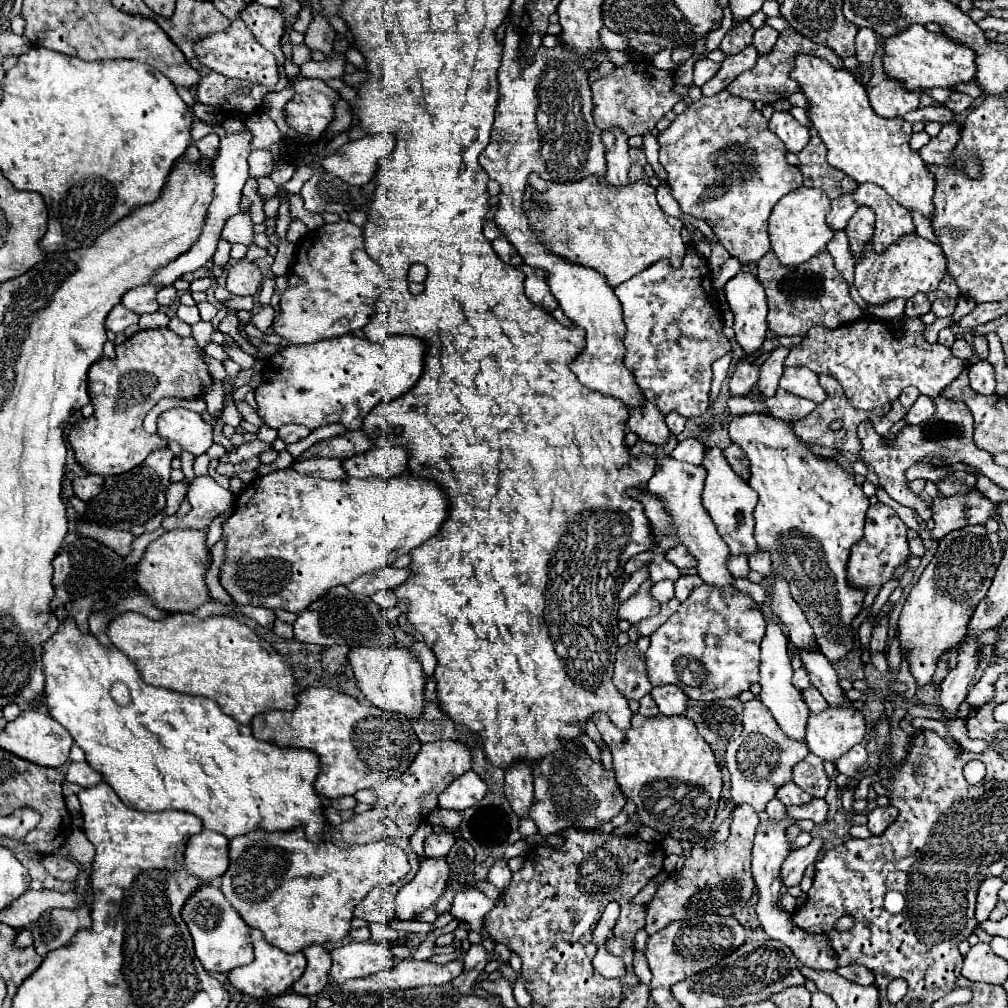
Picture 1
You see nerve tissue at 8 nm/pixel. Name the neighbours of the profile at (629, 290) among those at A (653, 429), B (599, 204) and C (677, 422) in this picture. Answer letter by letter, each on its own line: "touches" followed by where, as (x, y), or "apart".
A: touches (655, 407)
B: touches (654, 263)
C: touches (677, 413)

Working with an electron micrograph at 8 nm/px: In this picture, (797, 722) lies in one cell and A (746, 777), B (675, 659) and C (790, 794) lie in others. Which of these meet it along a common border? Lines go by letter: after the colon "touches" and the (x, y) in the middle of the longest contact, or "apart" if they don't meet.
A: touches (777, 722)
B: touches (760, 650)
C: apart

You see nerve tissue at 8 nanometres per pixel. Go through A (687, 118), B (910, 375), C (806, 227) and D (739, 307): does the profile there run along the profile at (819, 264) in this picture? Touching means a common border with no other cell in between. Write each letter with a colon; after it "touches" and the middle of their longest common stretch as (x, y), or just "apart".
A: touches (762, 255)
B: touches (834, 328)
C: touches (793, 264)
D: touches (766, 301)

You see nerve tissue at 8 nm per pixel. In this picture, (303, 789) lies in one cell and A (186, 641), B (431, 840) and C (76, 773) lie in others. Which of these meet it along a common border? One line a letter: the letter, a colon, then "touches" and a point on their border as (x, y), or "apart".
A: touches (177, 691)
B: apart
C: touches (95, 769)

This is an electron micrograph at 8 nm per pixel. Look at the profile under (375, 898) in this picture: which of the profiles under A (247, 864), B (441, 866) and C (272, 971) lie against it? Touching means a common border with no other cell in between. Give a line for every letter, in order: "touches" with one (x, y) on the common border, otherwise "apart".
A: touches (372, 889)
B: touches (395, 898)
C: apart

